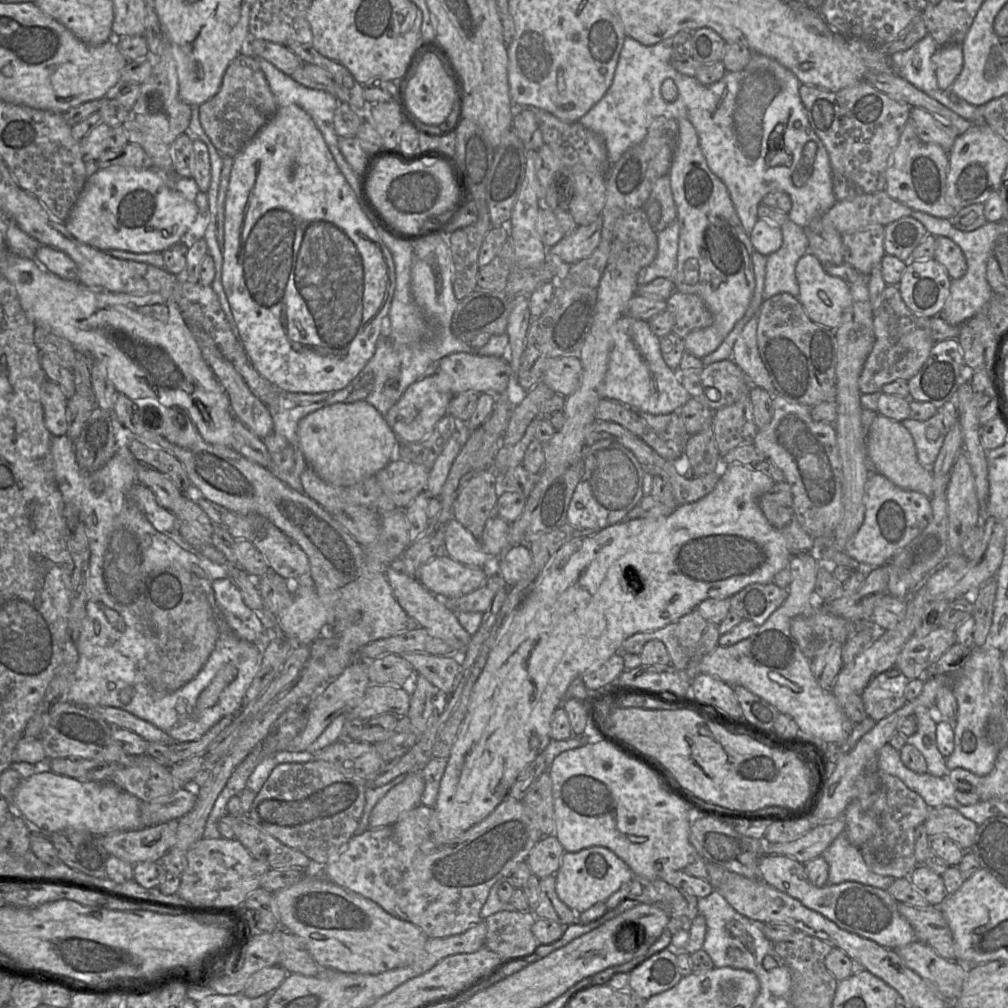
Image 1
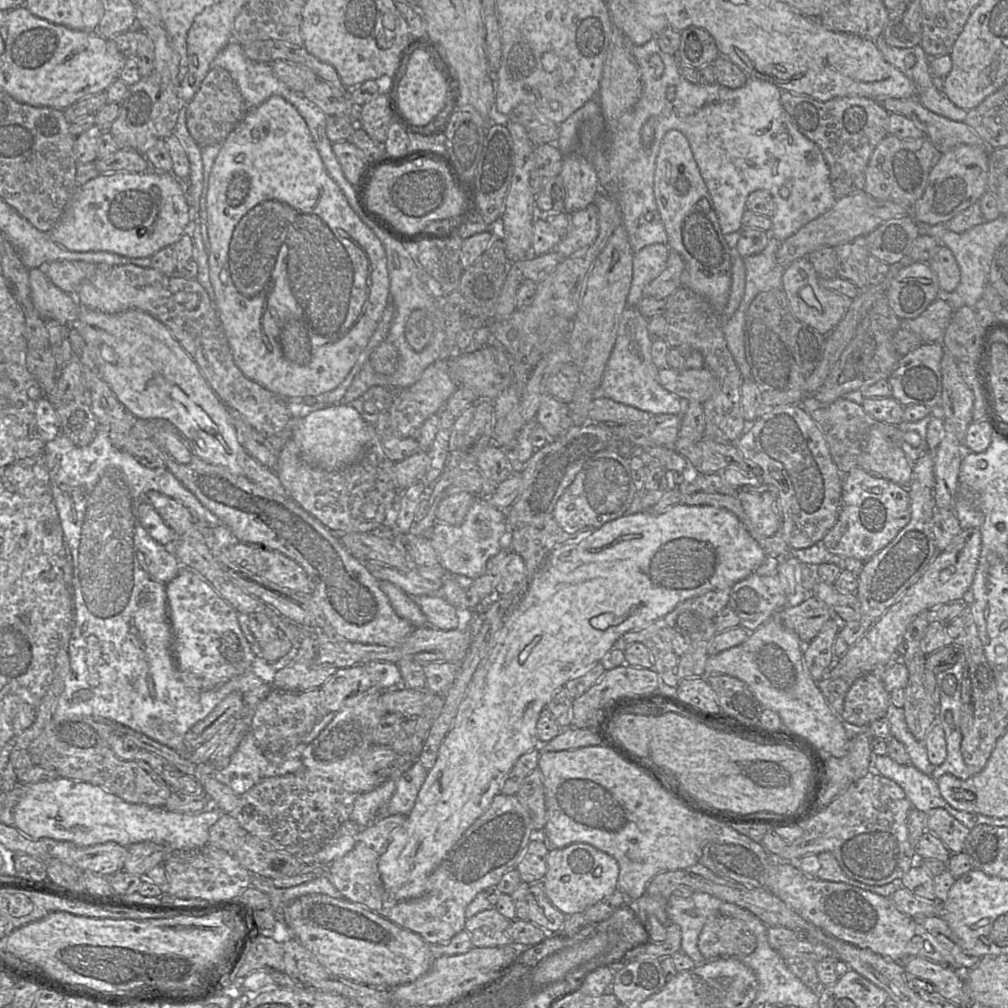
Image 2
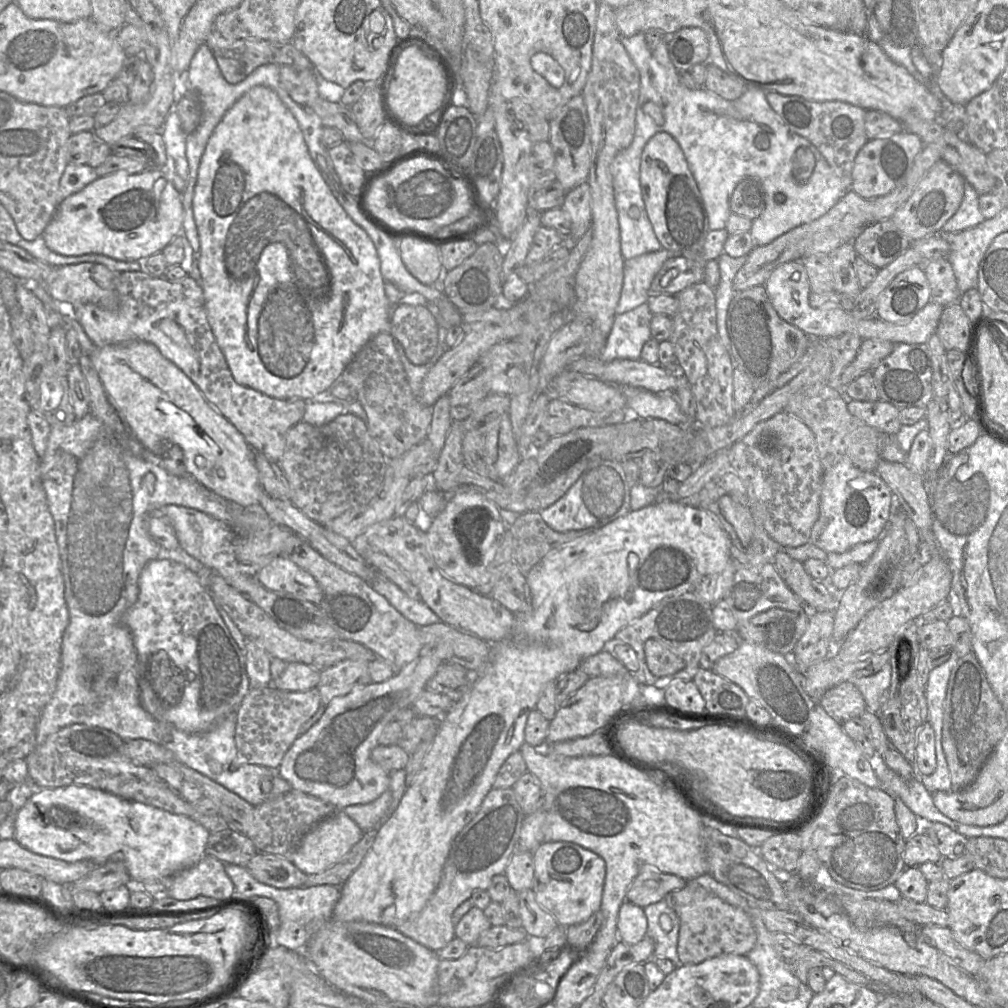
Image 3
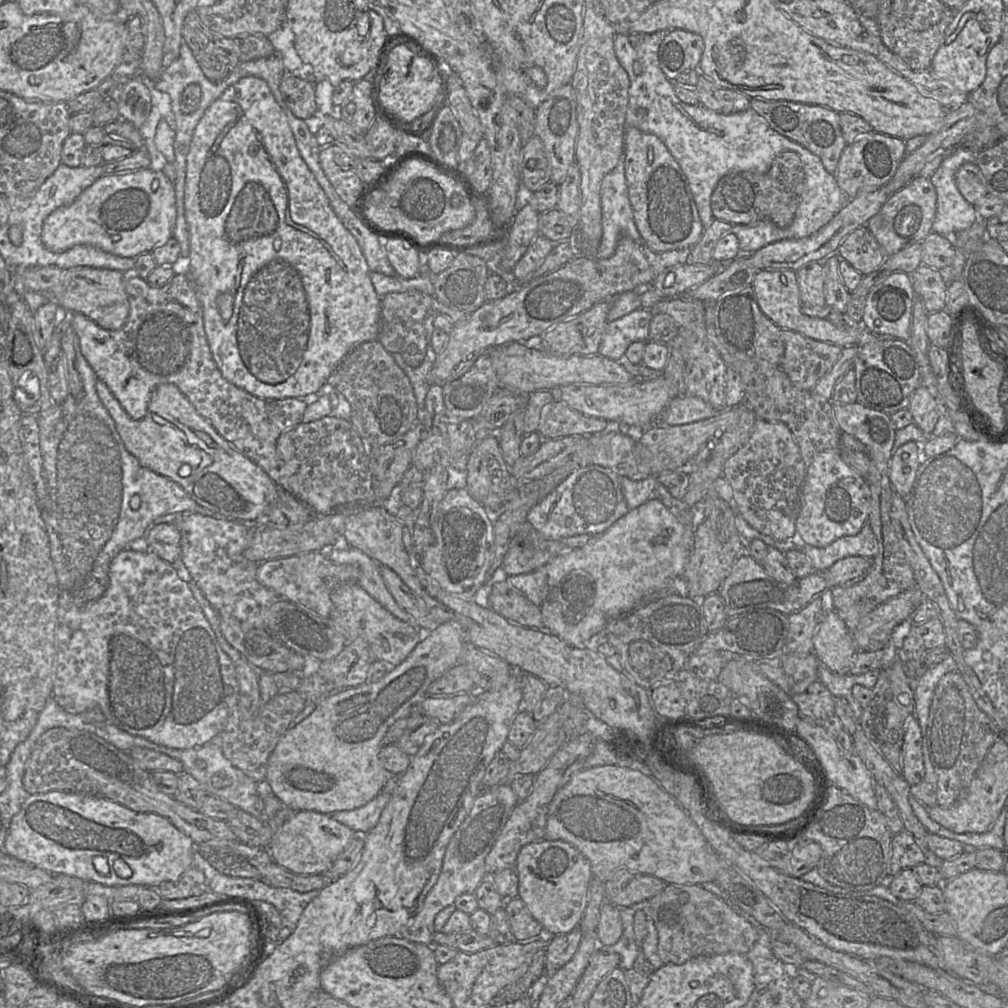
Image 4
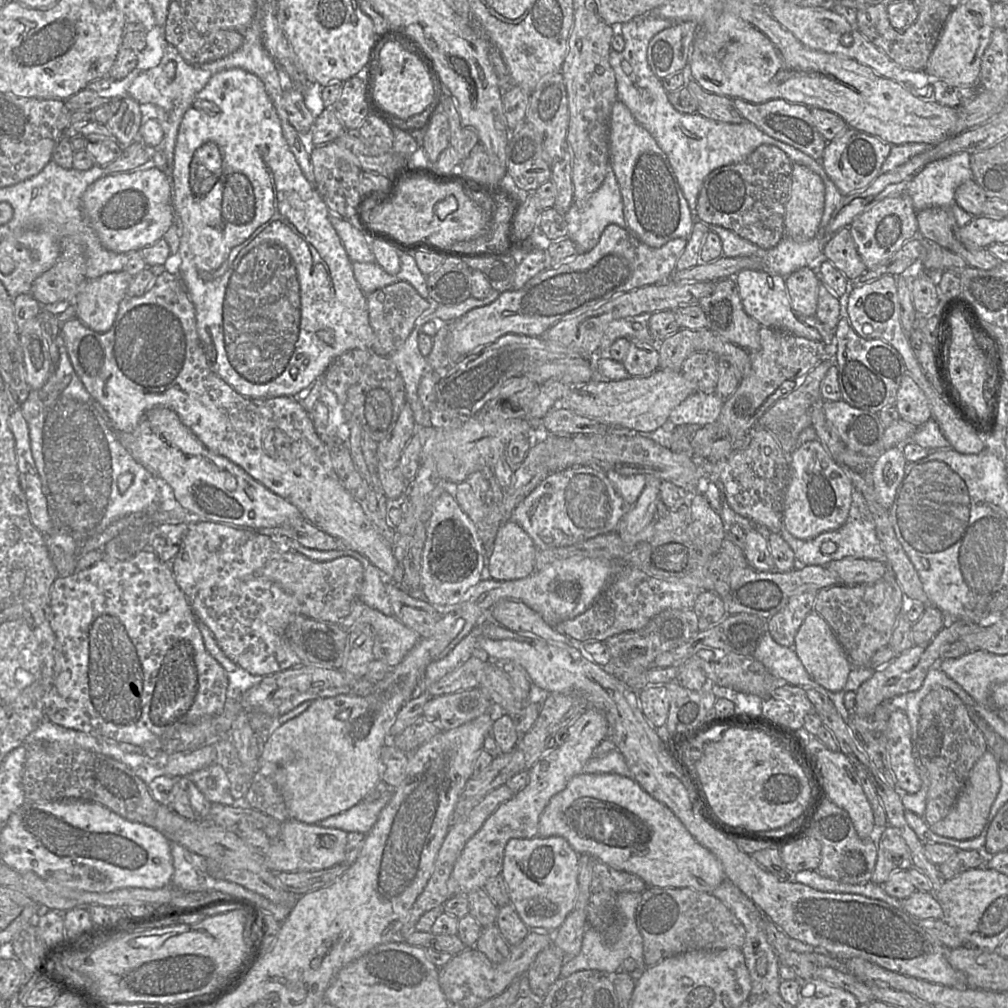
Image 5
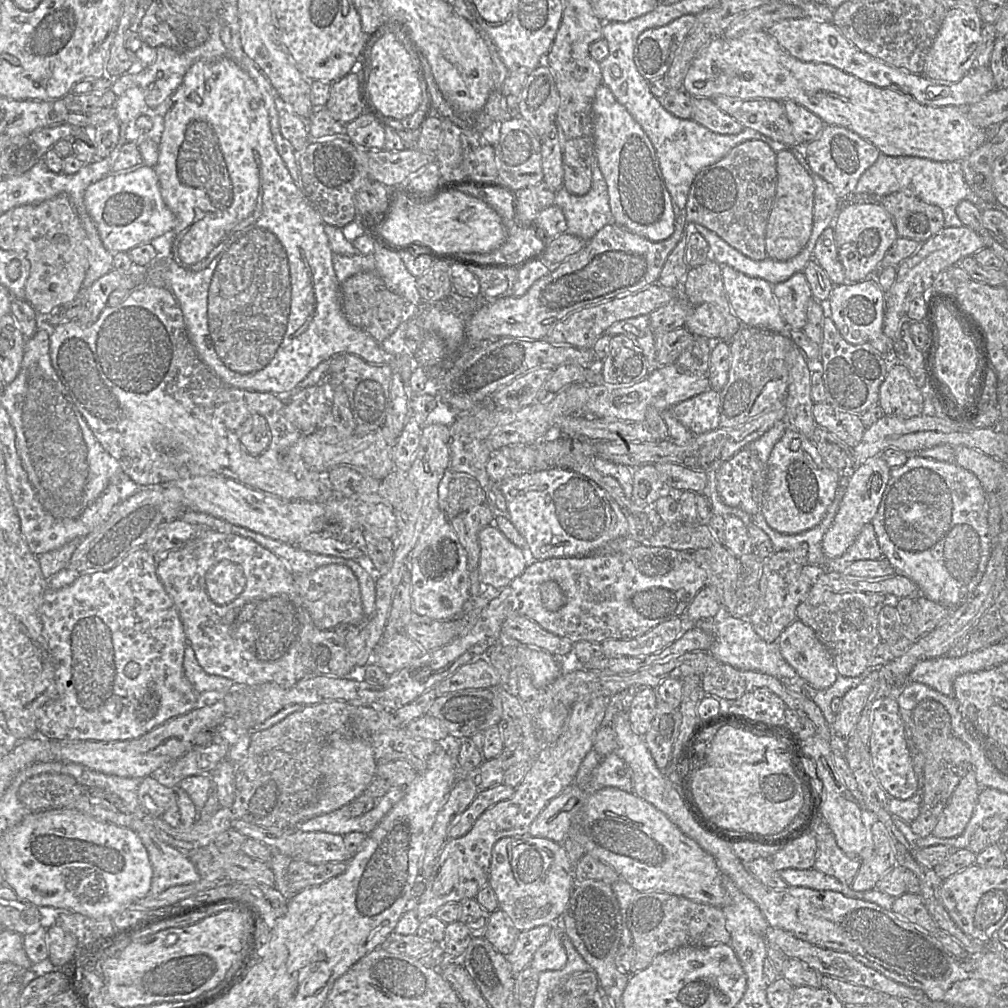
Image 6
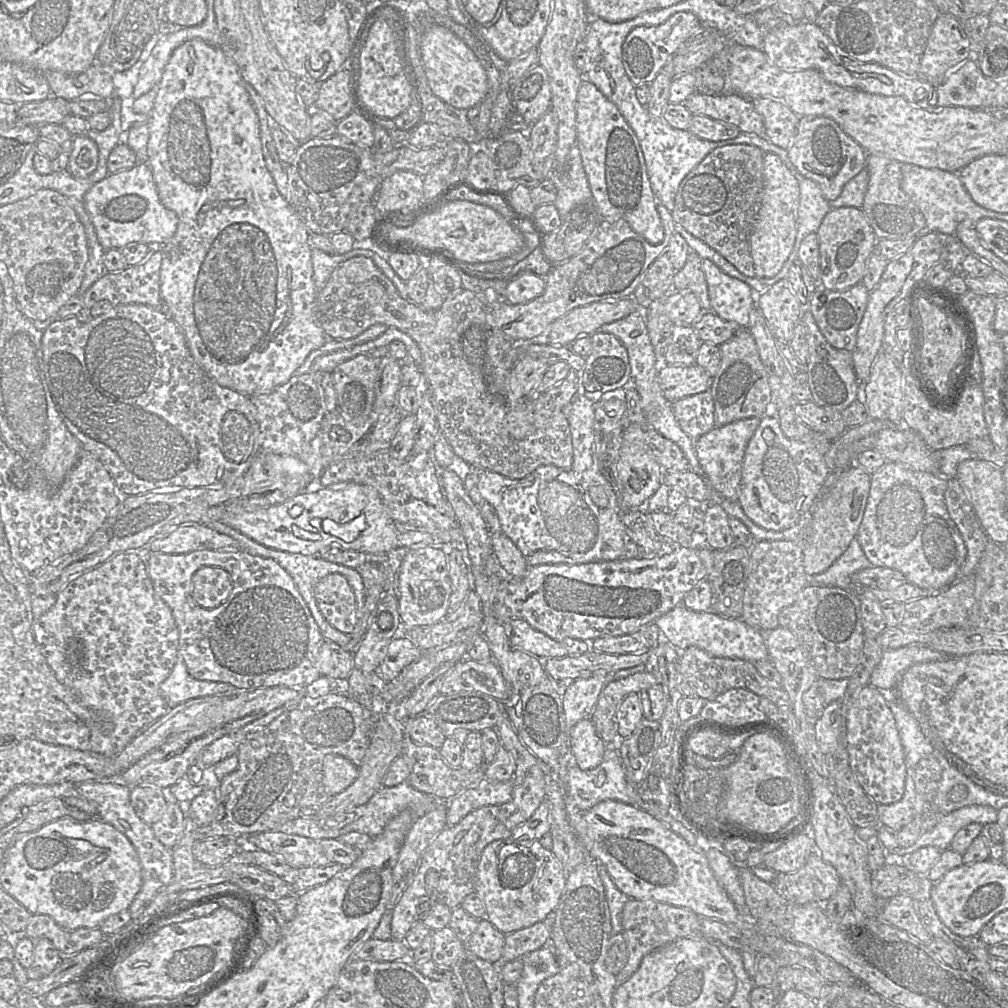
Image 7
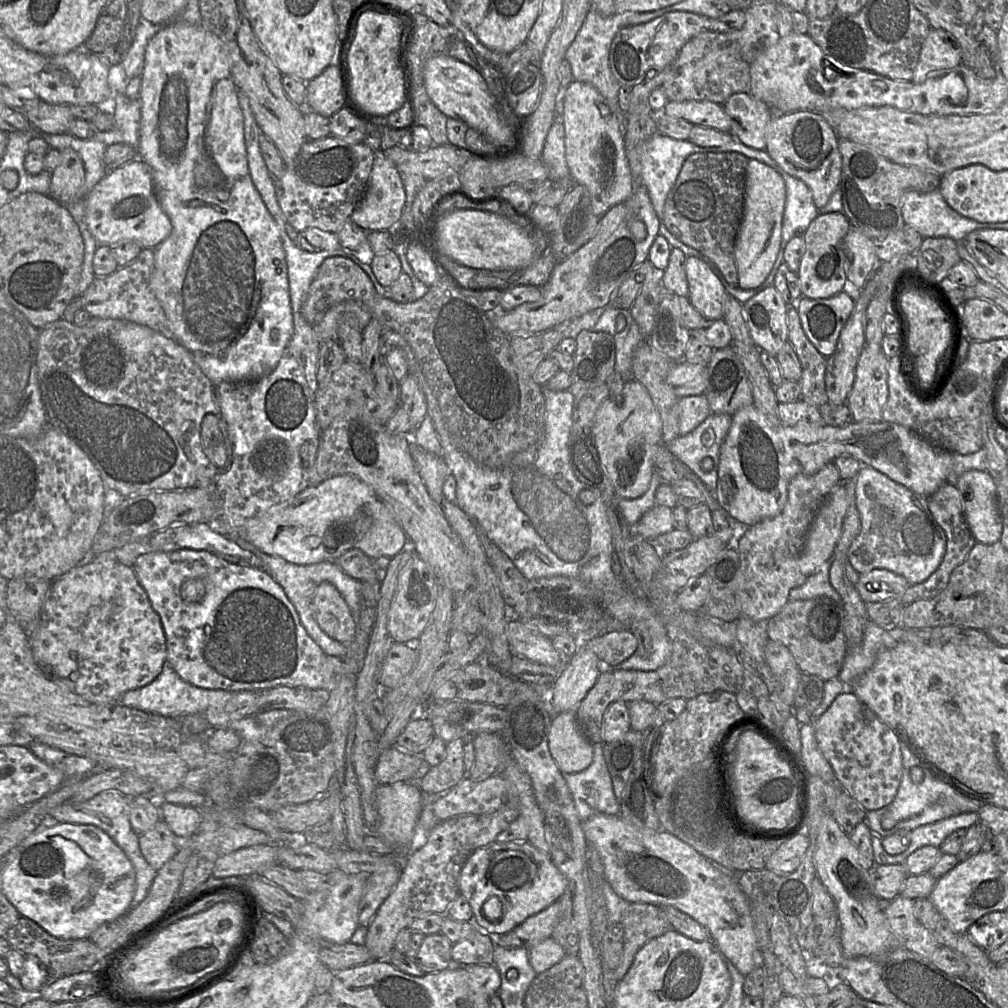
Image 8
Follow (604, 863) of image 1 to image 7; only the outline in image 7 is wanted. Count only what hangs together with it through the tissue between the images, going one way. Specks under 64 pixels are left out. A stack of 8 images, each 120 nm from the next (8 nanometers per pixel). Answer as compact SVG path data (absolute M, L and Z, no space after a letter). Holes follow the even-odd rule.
M495 840L481 854L474 891L485 905L485 918L507 935L552 914L565 888L567 875L552 851L539 840Z

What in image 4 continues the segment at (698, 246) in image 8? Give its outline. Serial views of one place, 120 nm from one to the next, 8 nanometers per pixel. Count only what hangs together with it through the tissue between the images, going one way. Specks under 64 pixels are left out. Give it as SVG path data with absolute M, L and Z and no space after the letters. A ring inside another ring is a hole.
M793 151L780 153L765 173L735 170L725 174L716 184L711 195L711 211L714 219L731 225L751 224L770 220L778 227L787 227L799 205L804 185L804 168L800 157Z

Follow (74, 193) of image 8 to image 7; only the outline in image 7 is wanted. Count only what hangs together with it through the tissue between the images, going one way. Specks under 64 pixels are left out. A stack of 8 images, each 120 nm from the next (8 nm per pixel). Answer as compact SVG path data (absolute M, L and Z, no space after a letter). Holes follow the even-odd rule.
M81 134L74 139L66 171L76 179L87 178L95 171L98 159L99 150L95 141Z

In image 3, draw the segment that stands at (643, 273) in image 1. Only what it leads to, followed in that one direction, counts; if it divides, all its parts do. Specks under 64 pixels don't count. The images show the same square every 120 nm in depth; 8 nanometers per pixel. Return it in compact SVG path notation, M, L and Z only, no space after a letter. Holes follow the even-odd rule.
M661 249L659 251L646 253L629 260L625 260L624 280L623 280L620 299L616 307L616 315L631 311L636 307L647 302L649 296L649 288L651 286L654 277L660 271L663 264L669 258L674 256L680 256L680 255L674 254L665 249Z

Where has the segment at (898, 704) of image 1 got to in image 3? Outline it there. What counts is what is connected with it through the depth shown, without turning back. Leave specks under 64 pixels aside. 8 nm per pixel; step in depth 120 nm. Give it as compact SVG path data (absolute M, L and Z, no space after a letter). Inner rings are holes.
M843 682L832 687L818 703L841 725L850 719L860 718L866 712L864 697L851 682Z

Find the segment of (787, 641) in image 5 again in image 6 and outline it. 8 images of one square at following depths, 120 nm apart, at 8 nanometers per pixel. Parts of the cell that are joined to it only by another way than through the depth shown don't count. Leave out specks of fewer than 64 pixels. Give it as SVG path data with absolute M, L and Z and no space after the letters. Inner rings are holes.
M803 543L794 549L776 550L763 561L762 571L758 580L758 598L753 612L743 619L748 619L754 631L766 642L777 642L781 632L796 620L796 608L806 598L812 584L802 574L802 569L807 562L808 545Z

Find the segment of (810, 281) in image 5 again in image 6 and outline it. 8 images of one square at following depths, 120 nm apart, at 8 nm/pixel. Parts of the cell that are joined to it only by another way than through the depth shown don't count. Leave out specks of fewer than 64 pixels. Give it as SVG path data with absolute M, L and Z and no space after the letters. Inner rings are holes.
M803 272L773 287L780 314L790 331L803 331L812 292Z

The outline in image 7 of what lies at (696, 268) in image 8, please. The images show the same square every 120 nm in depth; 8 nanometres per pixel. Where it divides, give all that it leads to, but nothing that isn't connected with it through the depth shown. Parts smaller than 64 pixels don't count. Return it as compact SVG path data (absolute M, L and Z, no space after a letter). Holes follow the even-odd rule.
M707 259L701 263L708 287L709 310L740 328L749 326L750 313L760 295L745 282L722 272Z

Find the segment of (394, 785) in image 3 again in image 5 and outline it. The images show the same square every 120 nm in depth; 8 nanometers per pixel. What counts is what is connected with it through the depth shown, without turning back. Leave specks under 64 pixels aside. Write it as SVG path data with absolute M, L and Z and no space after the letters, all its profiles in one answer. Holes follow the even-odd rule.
M388 789L379 799L373 802L361 801L348 810L323 819L318 825L326 828L337 828L347 833L359 832L366 835L373 827L381 810L389 803L393 789Z

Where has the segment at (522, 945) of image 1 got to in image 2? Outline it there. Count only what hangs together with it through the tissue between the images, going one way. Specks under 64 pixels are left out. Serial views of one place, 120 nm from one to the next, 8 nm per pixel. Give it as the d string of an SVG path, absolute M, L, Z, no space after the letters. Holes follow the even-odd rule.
M494 907L468 919L465 928L473 947L494 947L513 944L507 935L512 920L500 914Z

